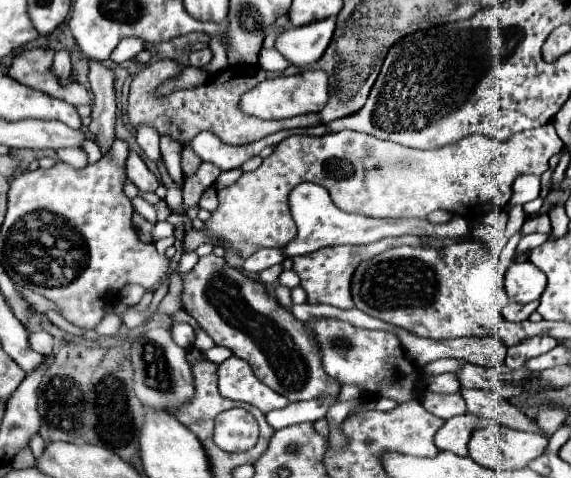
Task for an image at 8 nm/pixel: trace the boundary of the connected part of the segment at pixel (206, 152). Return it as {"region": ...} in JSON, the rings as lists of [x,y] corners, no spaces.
{"region":[[[279,131],[275,135],[263,137],[251,145],[227,145],[223,143],[219,137],[215,137],[213,133],[199,133],[195,135],[195,139],[191,139],[191,149],[209,163],[215,163],[221,171],[227,169],[235,169],[241,167],[245,161],[249,161],[251,157],[259,155],[267,145],[275,145],[279,141],[283,141],[285,137],[289,137],[291,131]]]}

